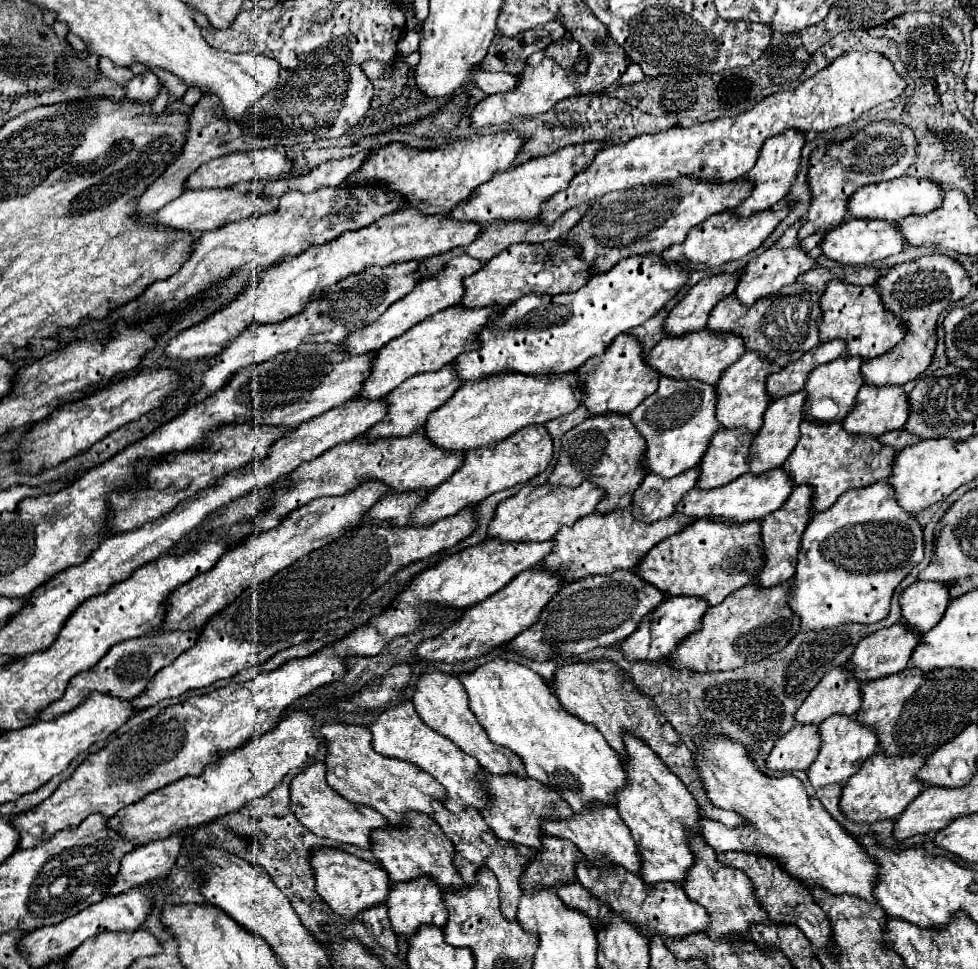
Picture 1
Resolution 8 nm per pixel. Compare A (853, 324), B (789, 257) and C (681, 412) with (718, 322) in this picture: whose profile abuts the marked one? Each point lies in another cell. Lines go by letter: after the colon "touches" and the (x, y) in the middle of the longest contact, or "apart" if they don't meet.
A: touches (821, 317)
B: touches (755, 300)
C: apart

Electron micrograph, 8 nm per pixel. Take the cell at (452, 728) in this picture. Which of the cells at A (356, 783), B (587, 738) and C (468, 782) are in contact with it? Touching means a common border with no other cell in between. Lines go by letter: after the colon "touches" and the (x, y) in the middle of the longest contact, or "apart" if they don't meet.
A: apart
B: touches (485, 730)
C: touches (443, 735)

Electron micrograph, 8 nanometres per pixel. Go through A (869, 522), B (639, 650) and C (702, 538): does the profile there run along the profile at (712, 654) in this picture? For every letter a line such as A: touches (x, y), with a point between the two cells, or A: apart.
A: touches (791, 607)
B: touches (692, 634)
C: touches (731, 593)

